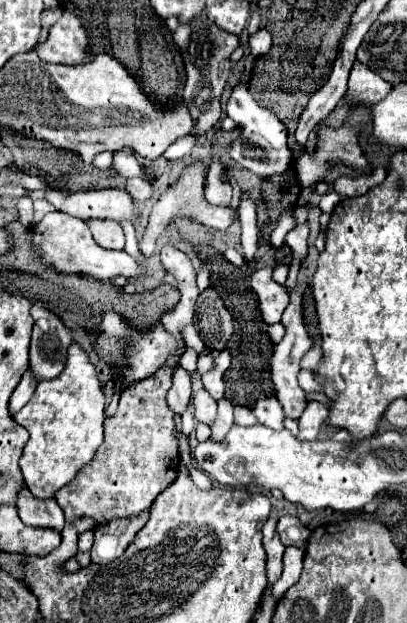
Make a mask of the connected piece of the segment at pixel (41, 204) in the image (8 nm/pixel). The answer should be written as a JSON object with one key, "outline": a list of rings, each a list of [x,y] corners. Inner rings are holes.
{"outline":[[[43,197],[43,199],[37,199],[37,201],[33,201],[35,203],[35,219],[33,219],[33,223],[37,223],[37,219],[43,219],[49,211],[53,211],[55,207]]]}

